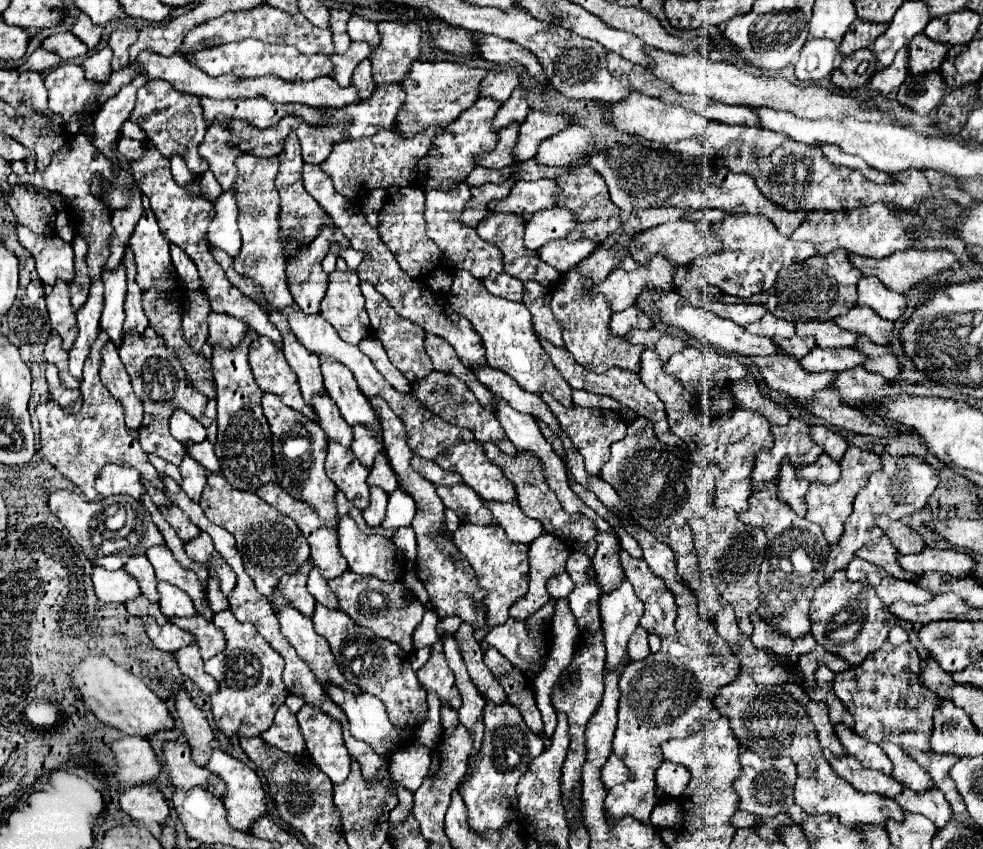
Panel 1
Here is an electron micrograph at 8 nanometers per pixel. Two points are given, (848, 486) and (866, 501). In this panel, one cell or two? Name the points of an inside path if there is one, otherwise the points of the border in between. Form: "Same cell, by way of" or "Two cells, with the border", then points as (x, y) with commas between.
Two cells, with the border (830, 547), (839, 543), (847, 518), (853, 513), (855, 498), (858, 496), (861, 488), (867, 485), (870, 477), (881, 469), (882, 458)

